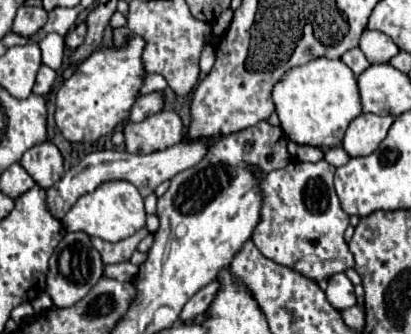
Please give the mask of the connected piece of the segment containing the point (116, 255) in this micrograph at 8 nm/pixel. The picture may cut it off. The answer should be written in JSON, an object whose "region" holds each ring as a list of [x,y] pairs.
{"region":[[[143,227],[143,229],[139,229],[135,235],[123,239],[123,241],[119,241],[119,243],[107,243],[107,241],[103,241],[103,239],[97,239],[97,237],[93,237],[91,241],[93,241],[93,247],[101,253],[103,265],[113,265],[113,263],[129,261],[131,255],[133,255],[133,251],[137,249],[139,241],[141,241],[147,233],[149,233],[149,231]]]}

